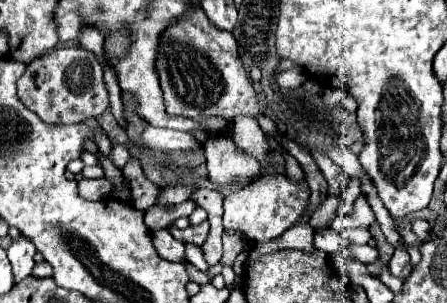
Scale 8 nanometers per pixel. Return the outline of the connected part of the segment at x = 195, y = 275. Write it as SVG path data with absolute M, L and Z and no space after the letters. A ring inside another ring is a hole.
M186 260L182 261L182 263L185 265L187 269L190 281L194 281L199 285L210 283L210 279L208 279L206 273L198 270L196 267L194 267L191 263L189 263Z

